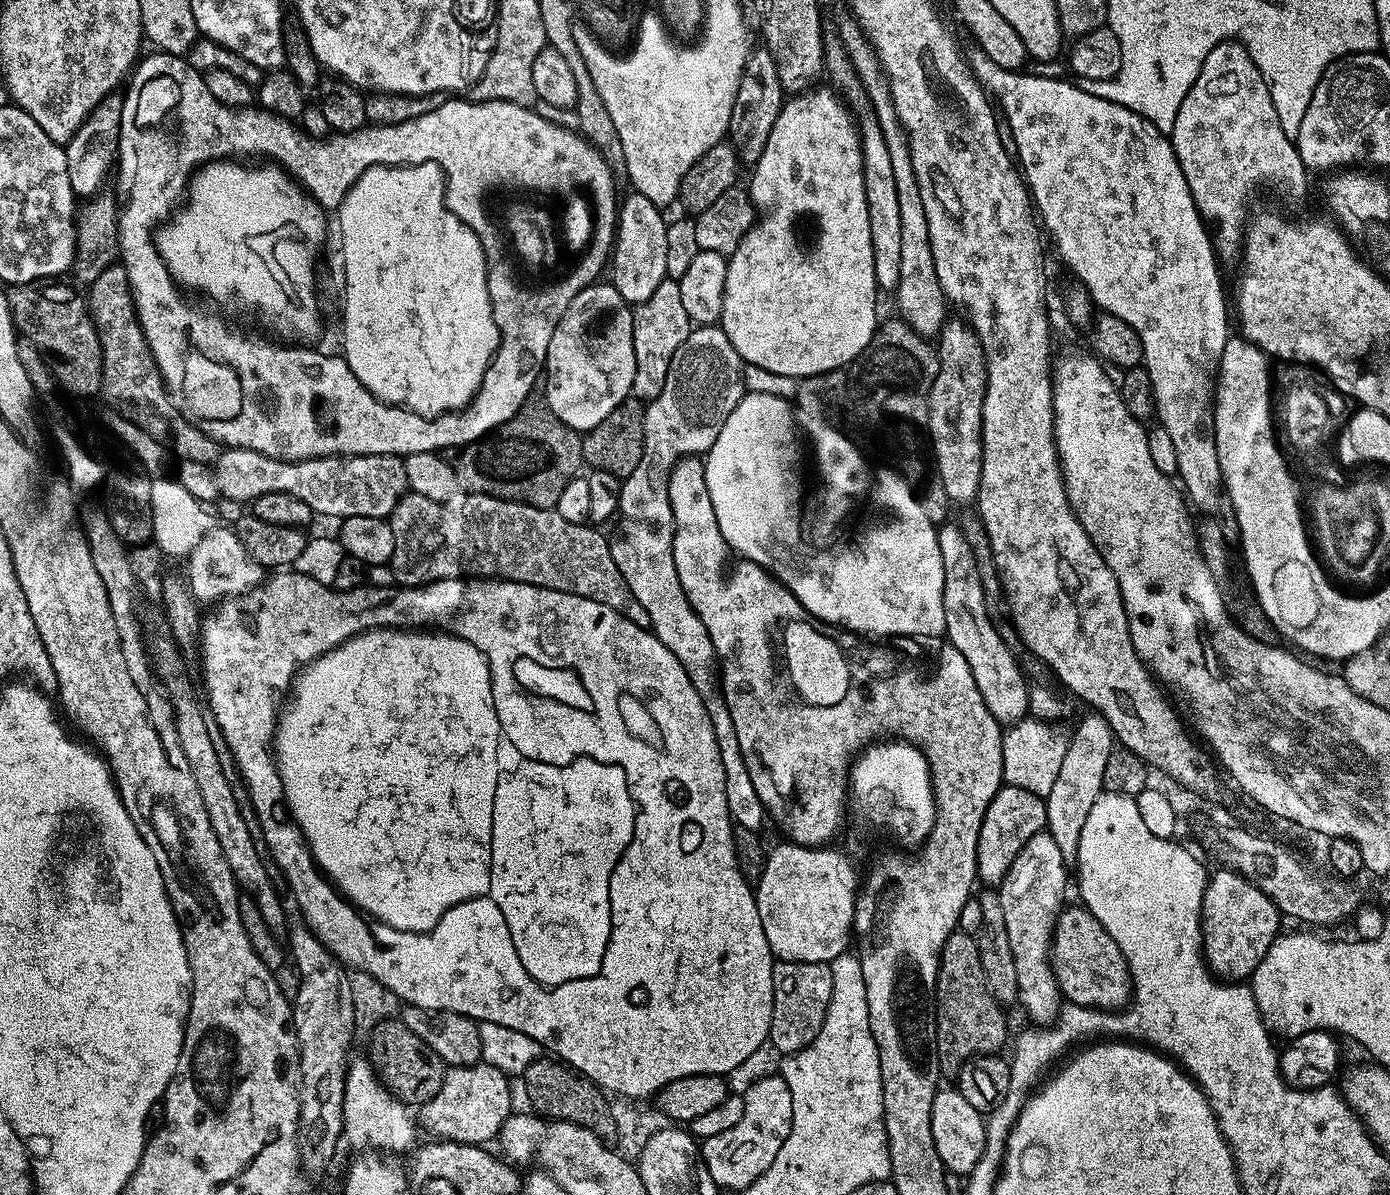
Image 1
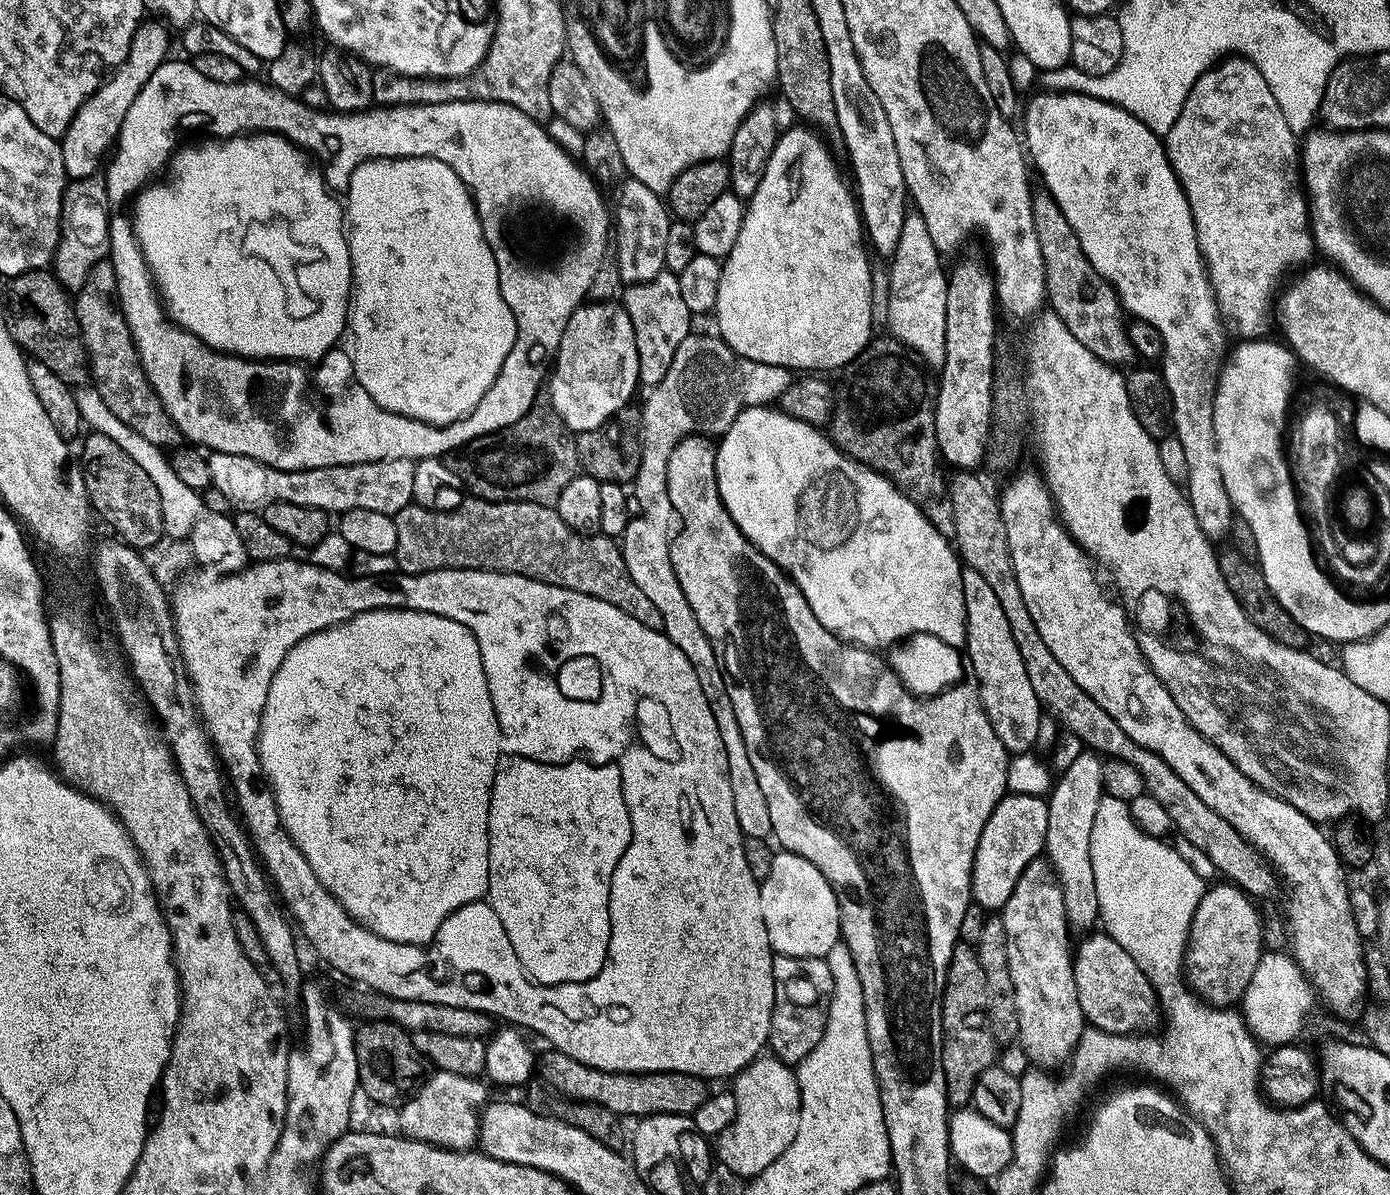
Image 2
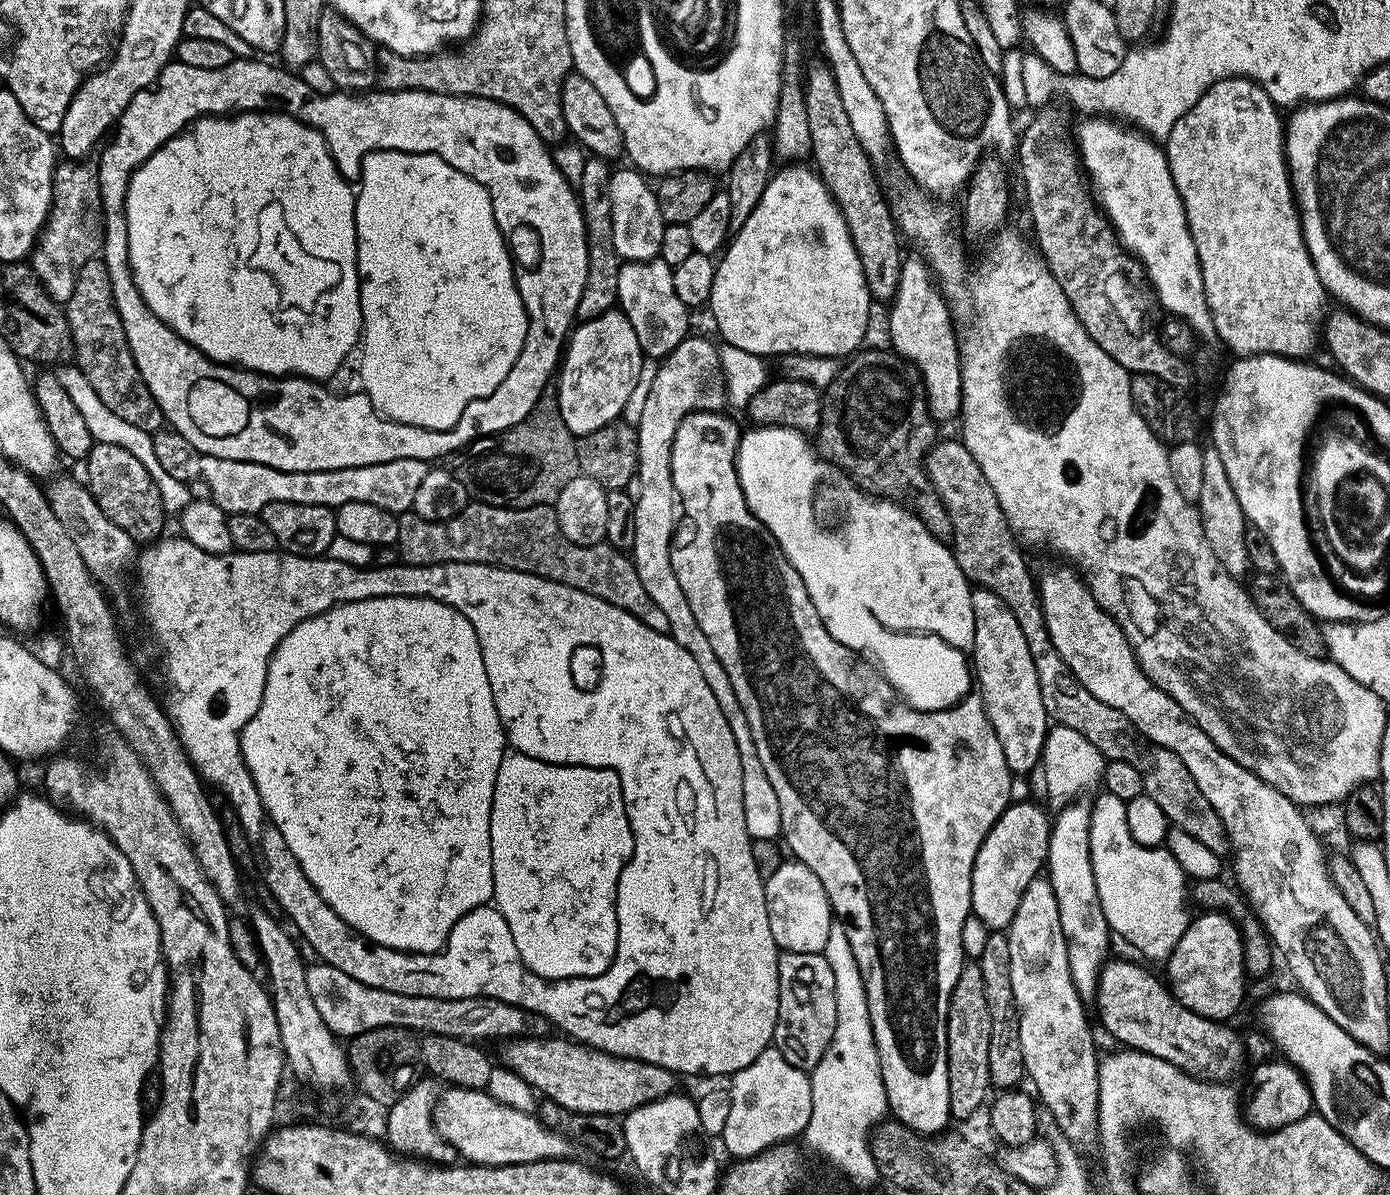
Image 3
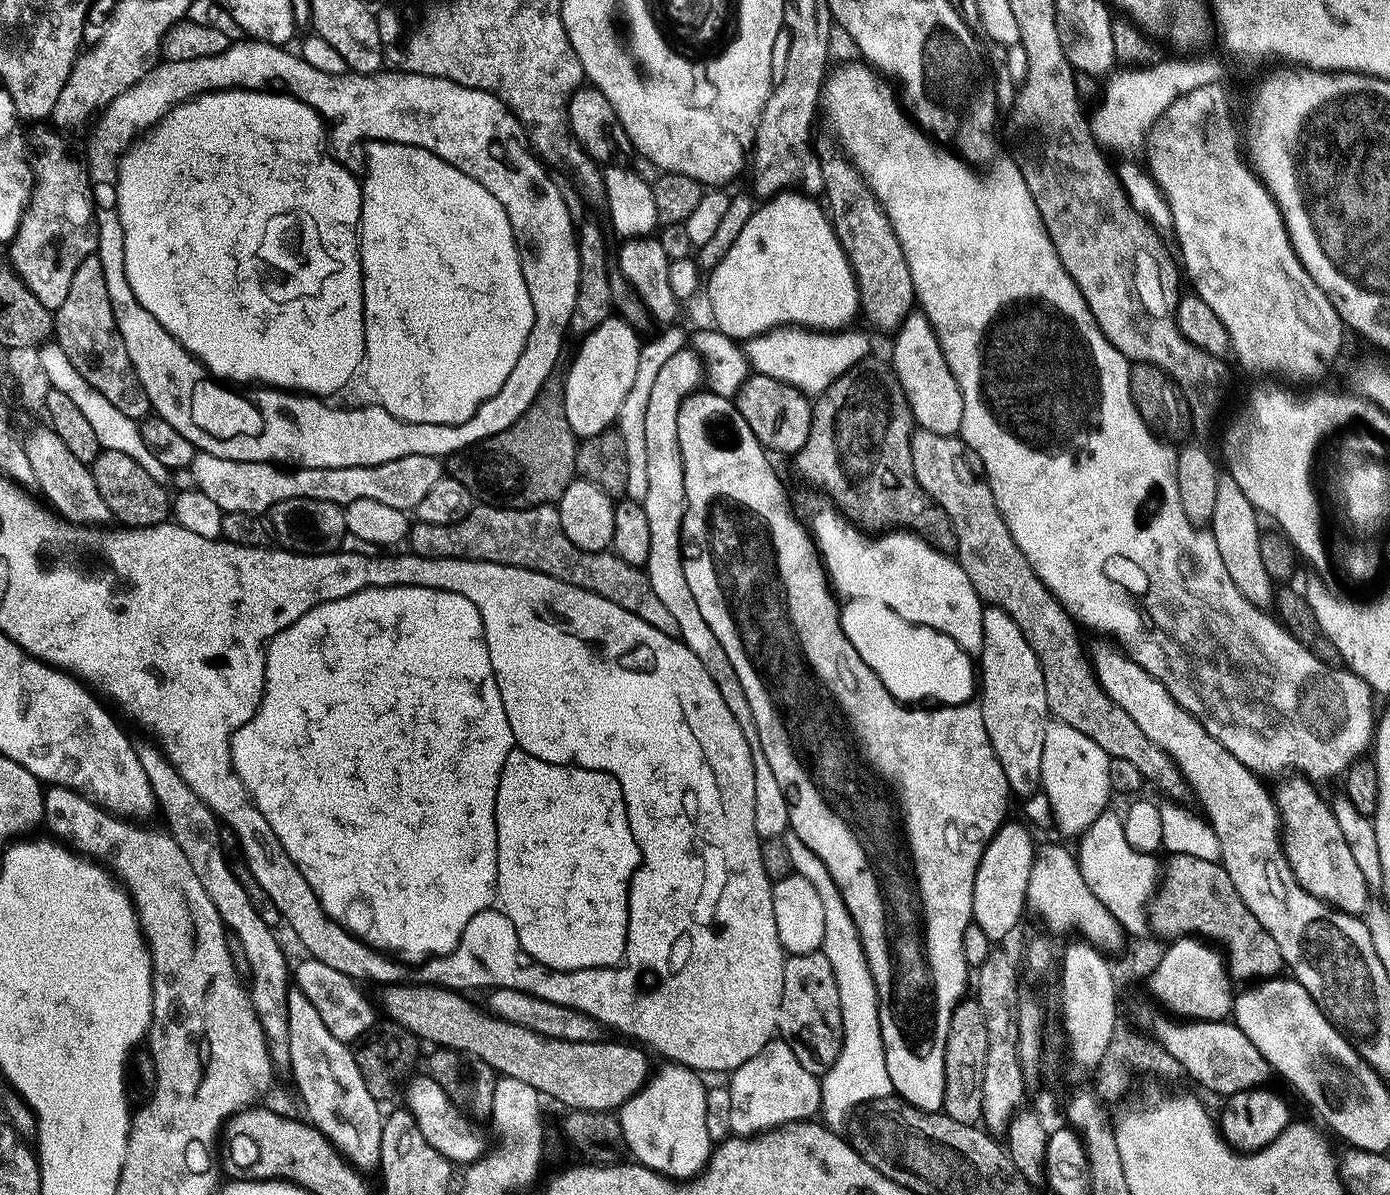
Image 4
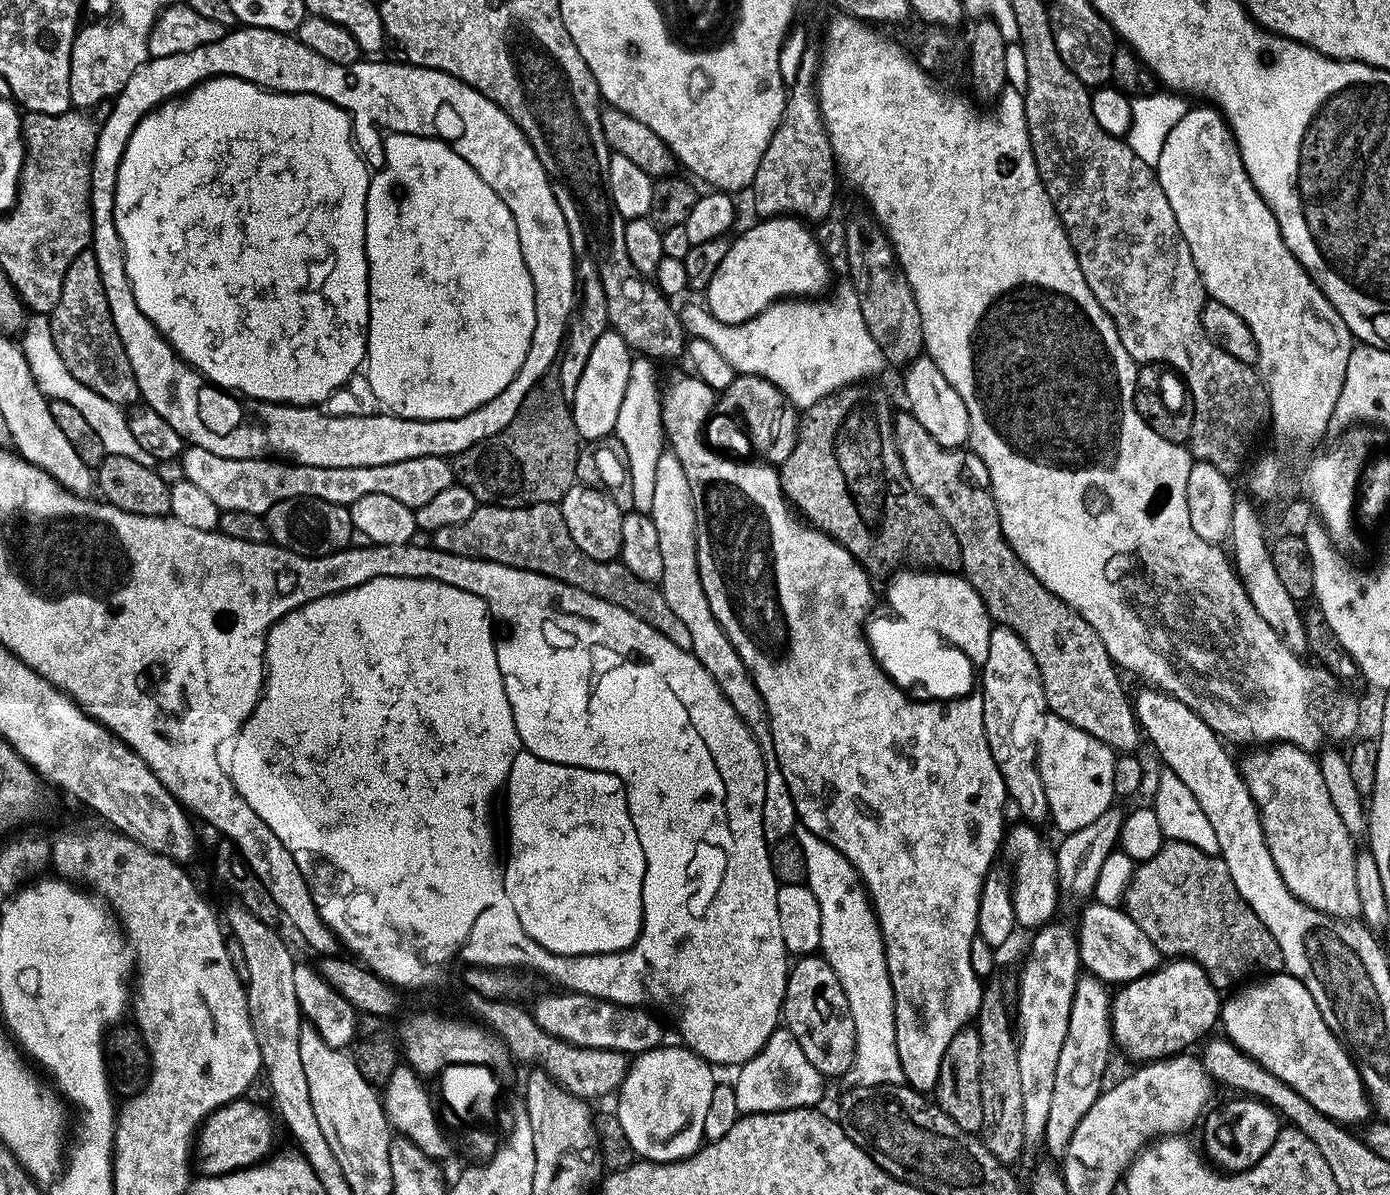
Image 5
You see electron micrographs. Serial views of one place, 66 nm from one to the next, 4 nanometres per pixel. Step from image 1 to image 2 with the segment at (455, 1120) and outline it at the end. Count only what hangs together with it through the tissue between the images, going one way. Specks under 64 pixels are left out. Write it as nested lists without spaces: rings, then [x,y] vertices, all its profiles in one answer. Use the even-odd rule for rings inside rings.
[[[437,1071],[399,1111],[401,1135],[452,1152],[471,1151],[479,1141],[481,1110],[489,1103],[489,1085],[481,1079]]]

